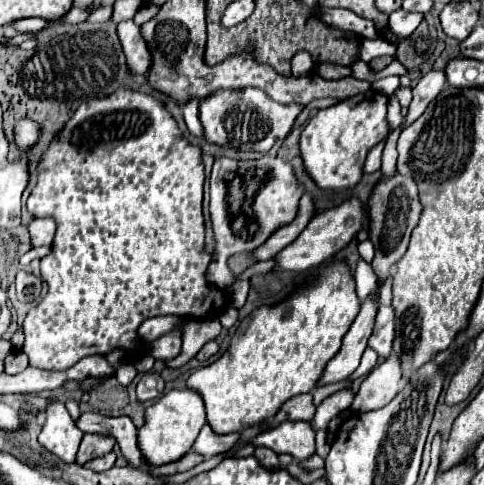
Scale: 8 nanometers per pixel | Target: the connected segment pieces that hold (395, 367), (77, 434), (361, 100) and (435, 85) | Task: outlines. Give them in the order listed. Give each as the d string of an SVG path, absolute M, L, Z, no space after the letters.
M393 353L363 379L351 403L351 411L365 413L385 407L391 401L391 397L399 393L401 377L403 377L401 361L399 355Z
M53 401L47 409L47 421L39 433L39 443L61 461L73 463L81 439L83 433L77 429L65 405L61 401Z
M373 89L361 97L351 97L321 109L303 129L299 149L307 175L323 191L345 191L355 187L363 177L363 165L369 149L383 141L389 131L387 123L387 101L383 93L373 93Z
M429 71L419 79L419 83L413 87L413 99L407 109L407 115L403 117L403 127L409 127L425 111L425 107L439 95L443 85L445 85L443 71Z

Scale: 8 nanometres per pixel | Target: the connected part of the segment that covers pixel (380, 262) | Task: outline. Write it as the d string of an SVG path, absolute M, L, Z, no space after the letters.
M395 175L387 181L377 183L373 197L369 199L369 209L371 209L371 233L369 241L375 245L375 257L371 261L371 267L375 269L375 275L379 283L385 283L391 275L393 265L403 257L407 245L409 245L409 235L415 229L419 215L421 215L421 203L417 197L417 185L411 177Z

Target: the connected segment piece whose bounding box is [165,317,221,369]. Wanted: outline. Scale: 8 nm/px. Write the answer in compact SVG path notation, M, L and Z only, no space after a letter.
M215 317L215 321L213 319L211 321L207 321L207 319L191 319L182 332L181 352L175 359L167 361L165 363L166 367L175 369L184 366L199 352L199 345L215 339L219 329L221 329L221 323L219 323L217 317Z

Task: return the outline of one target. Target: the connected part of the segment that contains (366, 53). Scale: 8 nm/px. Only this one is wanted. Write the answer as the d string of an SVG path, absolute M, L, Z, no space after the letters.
M379 37L376 40L370 40L364 38L361 43L360 51L359 51L359 59L369 63L372 59L385 56L385 55L393 55L393 57L397 57L397 47L391 43L387 43L387 41Z

